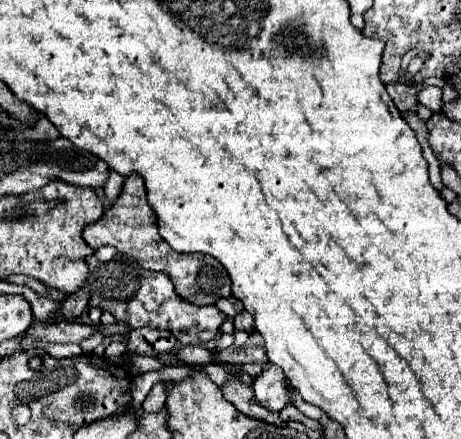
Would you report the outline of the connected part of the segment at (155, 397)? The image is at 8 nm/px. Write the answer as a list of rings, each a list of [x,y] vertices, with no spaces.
[[[166,383],[154,385],[152,391],[150,391],[150,395],[146,397],[142,409],[144,409],[146,413],[156,413],[156,411],[160,411],[160,409],[164,407],[164,401],[166,401],[164,397],[166,397]]]

